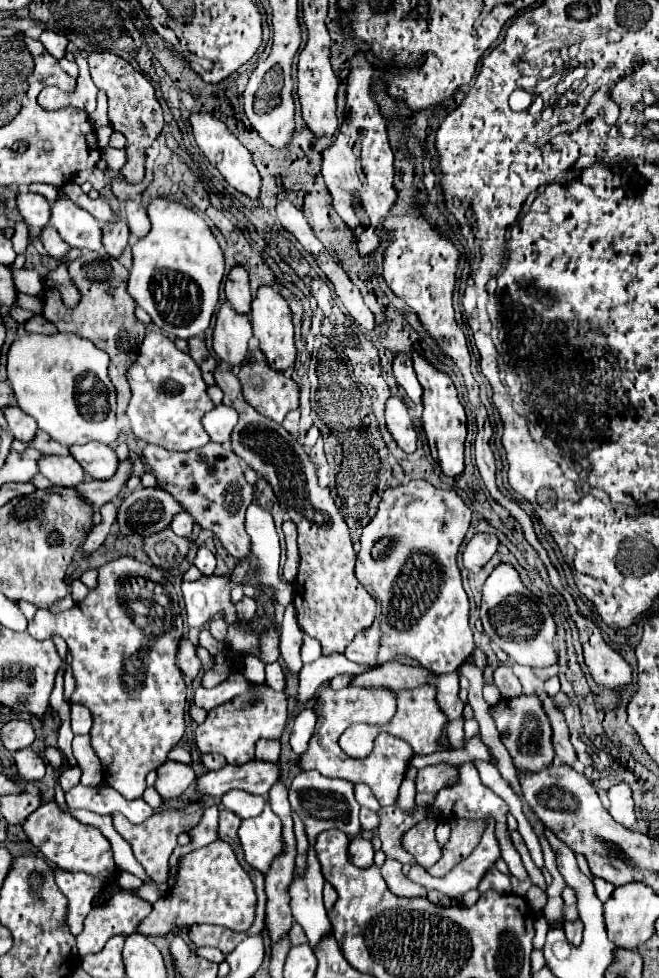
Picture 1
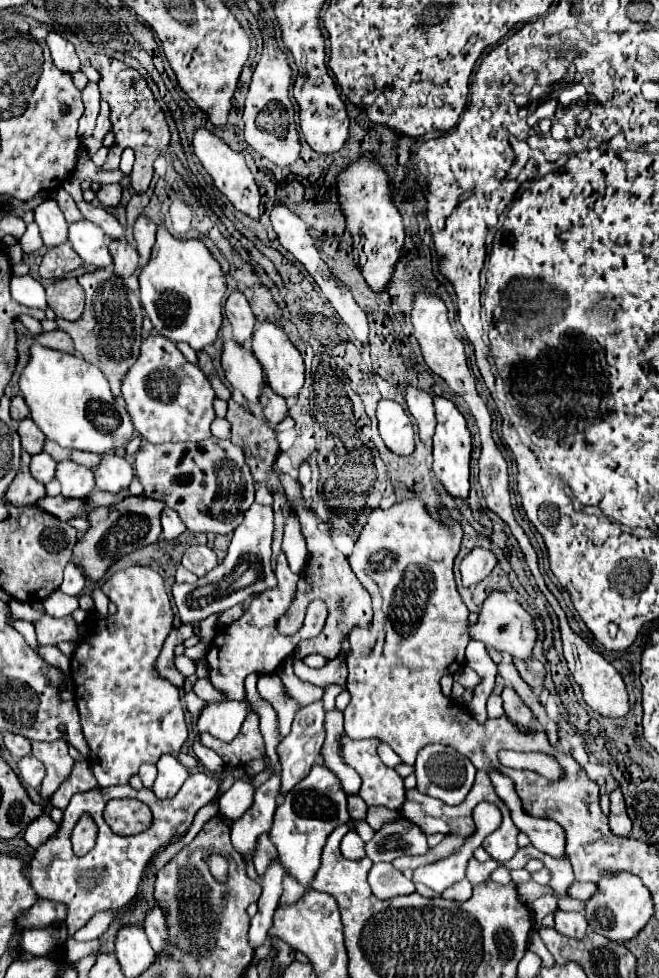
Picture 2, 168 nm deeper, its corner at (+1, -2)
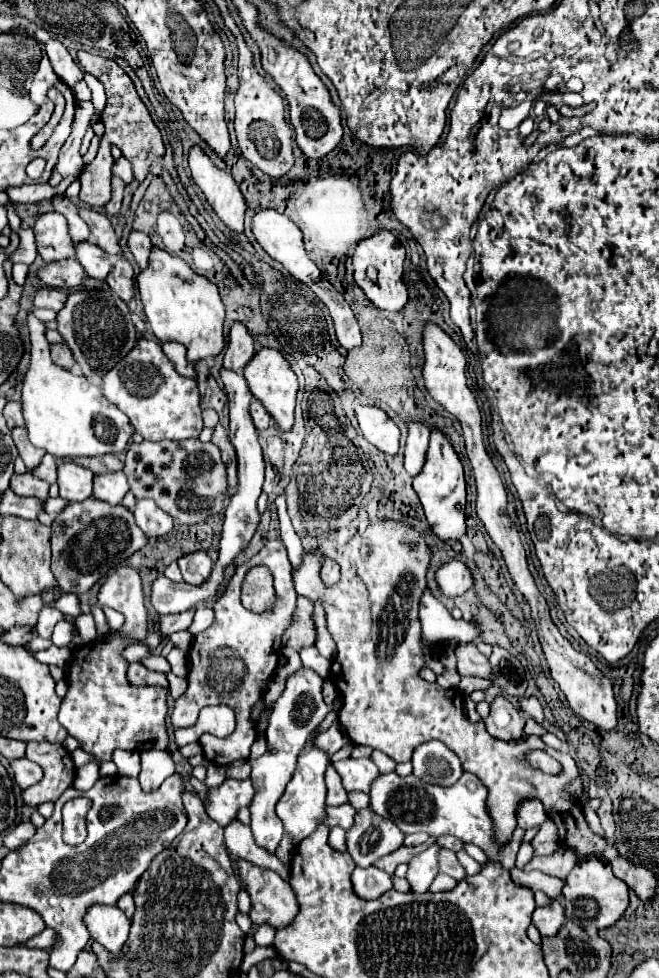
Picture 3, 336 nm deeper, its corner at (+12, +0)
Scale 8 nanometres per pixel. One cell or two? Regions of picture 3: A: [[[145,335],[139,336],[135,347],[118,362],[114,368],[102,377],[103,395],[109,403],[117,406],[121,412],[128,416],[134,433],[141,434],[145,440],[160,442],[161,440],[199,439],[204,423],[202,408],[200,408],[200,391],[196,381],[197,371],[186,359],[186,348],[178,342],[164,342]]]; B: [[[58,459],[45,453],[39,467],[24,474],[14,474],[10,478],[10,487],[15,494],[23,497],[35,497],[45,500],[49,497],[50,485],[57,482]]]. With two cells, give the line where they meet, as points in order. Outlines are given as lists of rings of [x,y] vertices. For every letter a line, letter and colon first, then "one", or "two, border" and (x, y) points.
A: two, border (161, 344), (164, 355), (174, 369), (180, 375), (195, 379)
B: two, border (32, 471), (34, 475), (44, 479), (49, 485)

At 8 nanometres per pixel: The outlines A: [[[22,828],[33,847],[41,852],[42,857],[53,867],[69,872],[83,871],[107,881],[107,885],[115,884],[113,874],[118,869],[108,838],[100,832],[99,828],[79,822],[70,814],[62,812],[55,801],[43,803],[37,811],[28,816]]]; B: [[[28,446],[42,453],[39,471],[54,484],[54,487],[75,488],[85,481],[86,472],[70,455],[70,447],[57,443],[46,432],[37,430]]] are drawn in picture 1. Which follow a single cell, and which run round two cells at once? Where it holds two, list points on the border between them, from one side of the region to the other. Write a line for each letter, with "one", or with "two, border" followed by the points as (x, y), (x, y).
A: one
B: two, border (42, 455), (56, 454), (69, 455)

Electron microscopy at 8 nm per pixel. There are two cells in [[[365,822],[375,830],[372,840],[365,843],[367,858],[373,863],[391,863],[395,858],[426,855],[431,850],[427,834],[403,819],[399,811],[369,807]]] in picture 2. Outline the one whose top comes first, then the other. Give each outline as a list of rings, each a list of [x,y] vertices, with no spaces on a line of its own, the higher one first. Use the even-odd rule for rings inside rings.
[[[373,806],[368,808],[365,822],[368,822],[368,825],[377,832],[386,823],[397,822],[401,819],[403,817],[399,811],[392,811],[384,806]]]
[[[405,819],[380,827],[365,849],[373,863],[391,863],[395,858],[426,855],[431,850],[427,834]]]

